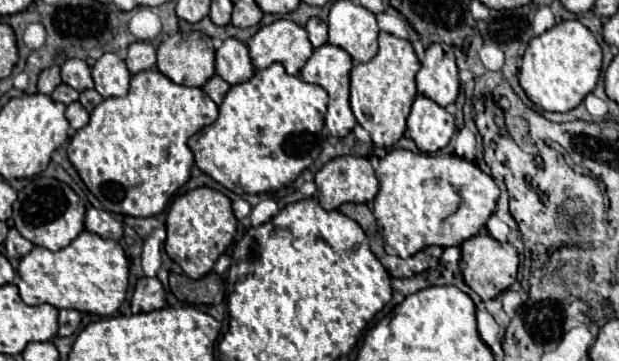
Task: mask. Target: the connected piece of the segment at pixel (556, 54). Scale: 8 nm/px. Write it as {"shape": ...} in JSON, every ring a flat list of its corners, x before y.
{"shape":[[562,21,534,37,522,57,520,85,528,99,544,111,570,111,594,91,602,69,602,49,580,21]]}

